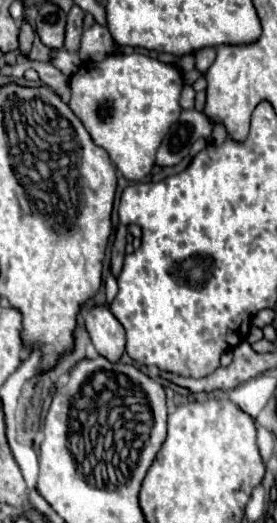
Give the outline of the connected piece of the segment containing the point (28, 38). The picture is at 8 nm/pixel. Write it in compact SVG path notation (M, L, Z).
M22 20L22 22L20 22L20 36L18 36L18 40L20 40L20 54L26 56L26 58L30 56L34 36L36 36L36 32L34 32L32 24L30 24L28 20Z

